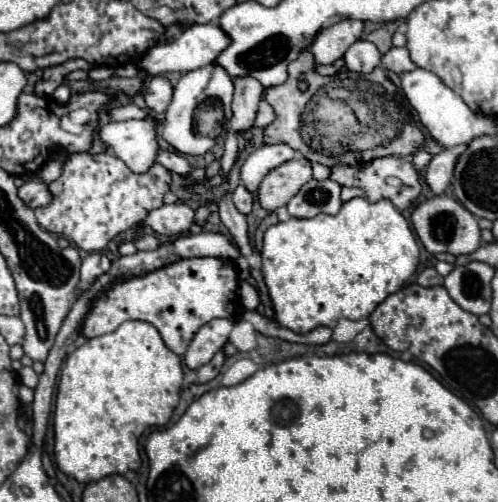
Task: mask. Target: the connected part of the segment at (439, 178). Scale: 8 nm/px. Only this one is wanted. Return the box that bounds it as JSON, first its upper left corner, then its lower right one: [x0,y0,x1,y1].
[424,145,466,195]

